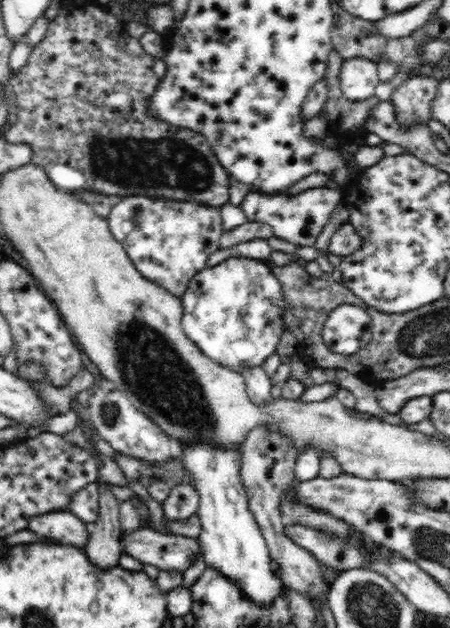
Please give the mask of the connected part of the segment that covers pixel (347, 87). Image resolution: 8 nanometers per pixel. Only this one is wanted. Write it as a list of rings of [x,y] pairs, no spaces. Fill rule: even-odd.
[[[359,57],[345,59],[338,80],[343,95],[349,100],[367,100],[375,94],[375,87],[379,84],[377,63]]]

